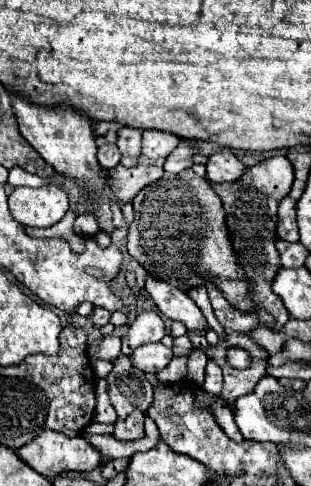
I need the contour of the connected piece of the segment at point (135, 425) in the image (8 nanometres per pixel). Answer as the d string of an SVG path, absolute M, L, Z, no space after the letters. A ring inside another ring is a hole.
M134 410L134 414L130 414L130 418L116 420L114 438L122 440L122 442L144 438L144 414L140 410Z

